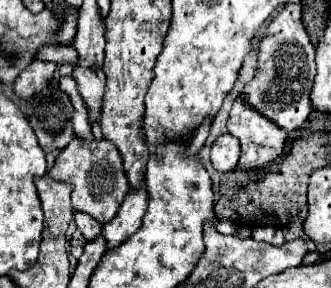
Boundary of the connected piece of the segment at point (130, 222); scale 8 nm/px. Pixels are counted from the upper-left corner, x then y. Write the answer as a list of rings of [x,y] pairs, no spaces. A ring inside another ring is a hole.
[[[146,187],[140,189],[132,189],[128,193],[128,197],[124,199],[122,207],[118,209],[118,215],[108,221],[106,225],[102,225],[102,237],[106,239],[106,249],[116,249],[118,245],[122,245],[132,233],[136,233],[136,229],[140,227],[144,209],[146,209]]]

